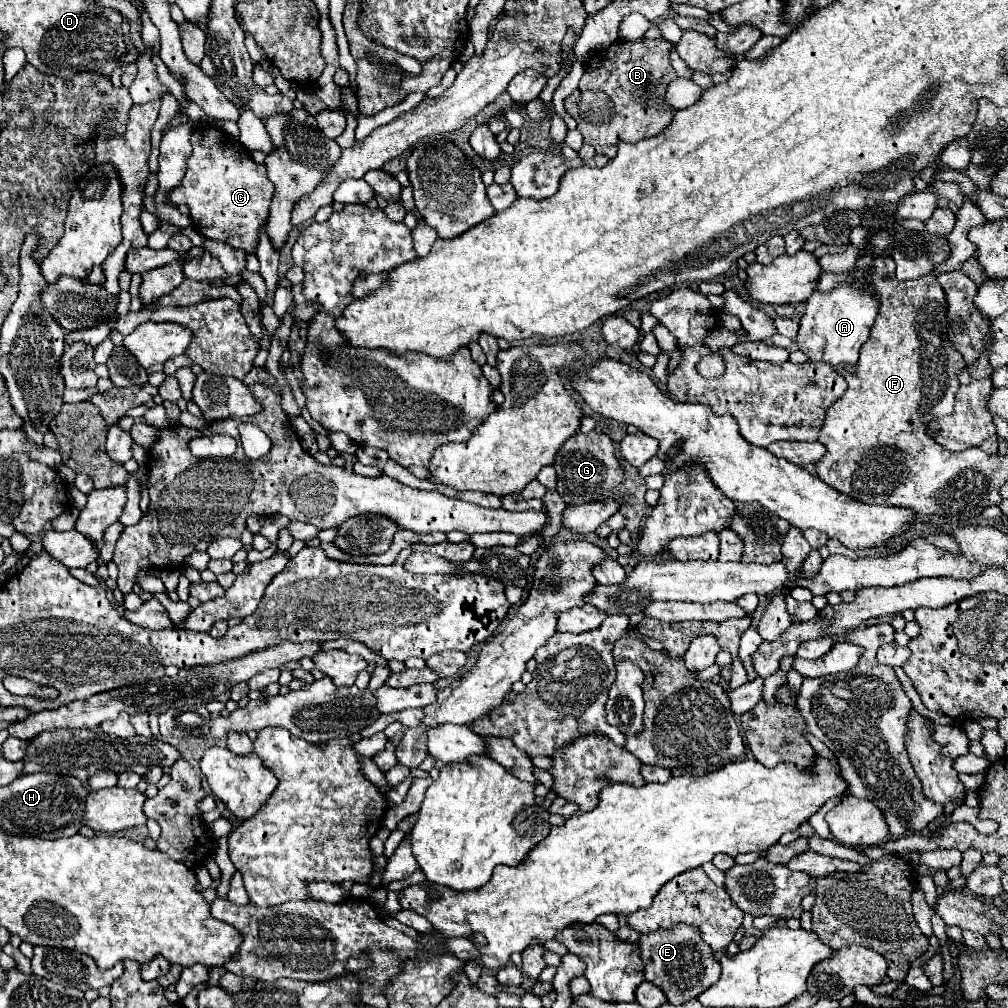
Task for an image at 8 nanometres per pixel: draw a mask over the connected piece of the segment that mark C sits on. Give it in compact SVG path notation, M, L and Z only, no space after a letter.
M195 128L191 136L193 154L187 160L187 172L179 184L179 188L173 188L169 192L169 202L173 206L187 204L191 210L191 220L197 232L201 232L209 240L221 240L227 242L233 248L243 248L249 254L253 254L259 246L259 230L265 224L269 216L269 202L273 194L271 180L265 174L265 166L251 160L251 154L243 144L235 142L227 132L221 132L219 128Z

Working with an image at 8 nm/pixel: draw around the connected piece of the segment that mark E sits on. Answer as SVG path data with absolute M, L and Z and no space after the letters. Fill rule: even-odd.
M679 924L671 930L647 934L639 940L639 948L645 966L645 980L659 986L671 1004L683 1004L685 1000L691 1000L719 980L721 970L713 958L713 950L703 942L697 928Z

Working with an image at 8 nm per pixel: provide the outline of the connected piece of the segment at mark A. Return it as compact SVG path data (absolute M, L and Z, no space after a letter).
M861 270L853 276L851 282L837 286L833 292L813 292L807 300L807 310L801 318L801 326L797 332L797 346L809 358L809 362L827 362L833 368L843 366L845 372L855 374L855 364L859 360L859 348L869 336L869 330L875 322L879 302L873 298L871 290L859 290L853 282L863 282L867 270Z

